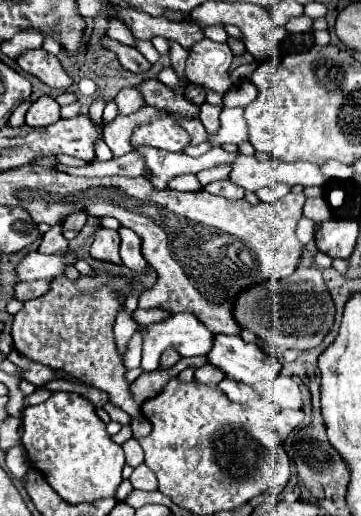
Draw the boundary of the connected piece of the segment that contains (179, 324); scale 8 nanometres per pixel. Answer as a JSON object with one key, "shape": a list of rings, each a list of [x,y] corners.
{"shape":[[[176,313],[170,319],[148,325],[142,333],[141,368],[156,371],[160,355],[168,347],[176,347],[182,357],[206,355],[212,349],[214,333],[206,329],[192,313]]]}

